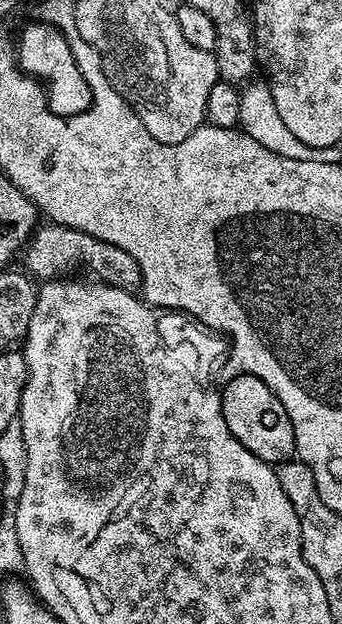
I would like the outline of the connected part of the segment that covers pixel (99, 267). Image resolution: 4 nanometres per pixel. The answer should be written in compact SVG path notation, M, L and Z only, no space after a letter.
M46 222L35 227L33 236L26 241L24 260L25 256L25 271L38 282L66 278L73 273L70 272L73 268L86 267L91 272L87 272L91 277L97 278L103 284L110 284L113 288L134 292L142 286L140 266L136 266L136 260L128 254L128 250L120 250L92 234L70 228L66 224Z

